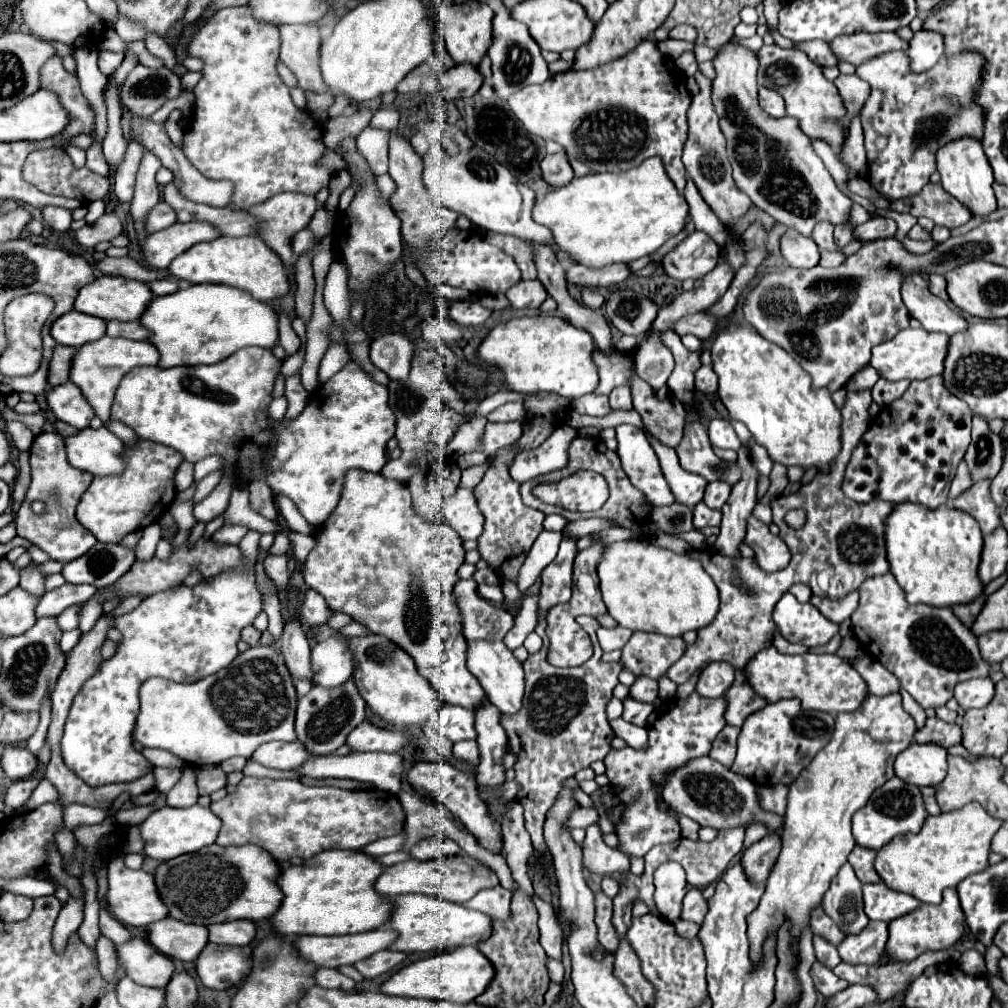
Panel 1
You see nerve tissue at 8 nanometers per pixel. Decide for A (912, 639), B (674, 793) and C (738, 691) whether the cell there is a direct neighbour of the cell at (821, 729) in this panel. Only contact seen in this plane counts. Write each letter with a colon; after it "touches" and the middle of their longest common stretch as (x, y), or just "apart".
A: apart
B: touches (743, 776)
C: touches (751, 713)

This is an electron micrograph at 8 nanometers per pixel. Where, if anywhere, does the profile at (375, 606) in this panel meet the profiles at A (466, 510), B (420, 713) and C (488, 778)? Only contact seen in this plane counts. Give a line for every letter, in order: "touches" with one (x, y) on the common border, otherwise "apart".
A: touches (454, 530)
B: touches (413, 662)
C: touches (478, 703)

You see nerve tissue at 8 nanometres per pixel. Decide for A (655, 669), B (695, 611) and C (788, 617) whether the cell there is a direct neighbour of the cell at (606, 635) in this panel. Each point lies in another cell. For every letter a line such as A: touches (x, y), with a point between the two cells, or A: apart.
A: touches (627, 641)
B: touches (626, 627)
C: apart

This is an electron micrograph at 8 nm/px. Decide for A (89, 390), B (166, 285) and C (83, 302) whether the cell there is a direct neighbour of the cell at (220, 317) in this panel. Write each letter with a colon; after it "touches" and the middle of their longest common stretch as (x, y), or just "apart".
A: touches (157, 350)
B: touches (168, 294)
C: touches (146, 308)

